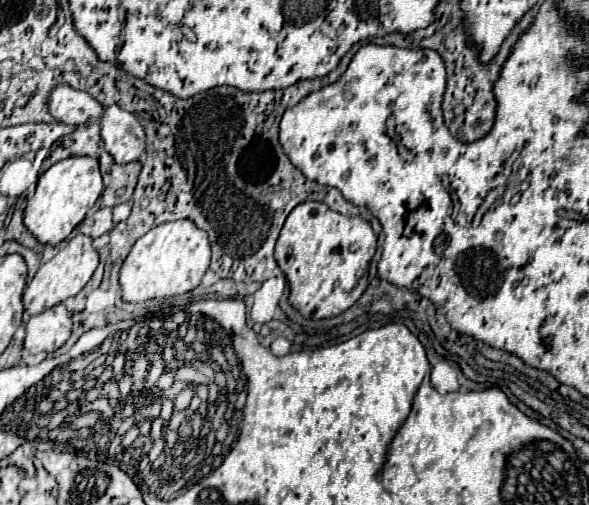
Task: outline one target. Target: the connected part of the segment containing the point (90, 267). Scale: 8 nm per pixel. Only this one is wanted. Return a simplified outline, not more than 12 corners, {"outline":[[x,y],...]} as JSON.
{"outline":[[76,234],[24,290],[26,314],[76,296],[100,256]]}

